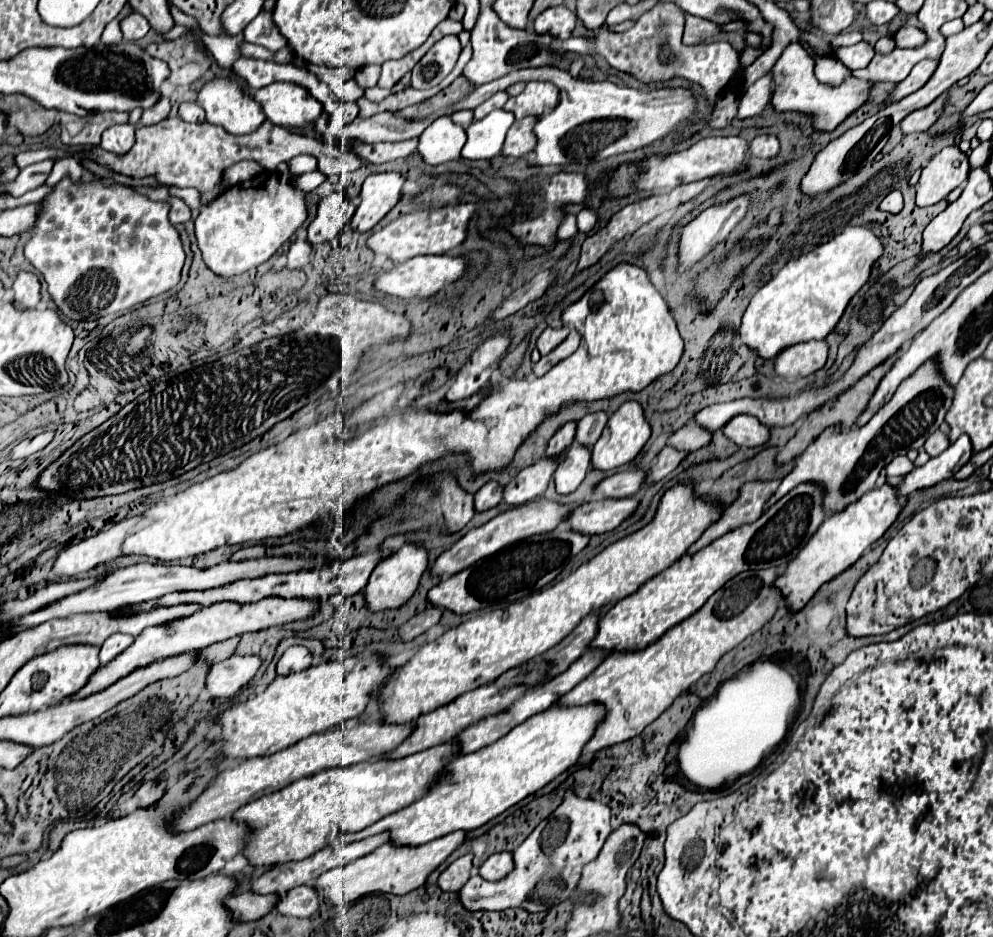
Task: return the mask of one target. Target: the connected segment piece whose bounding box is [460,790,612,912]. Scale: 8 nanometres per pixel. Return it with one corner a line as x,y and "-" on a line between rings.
568,790
562,804
514,850
514,872
500,882
488,882
474,872
460,890
462,904
468,910
506,910
522,906
528,912
546,912
564,902
576,890
580,880
580,874
572,874
572,870
592,862
602,850
604,840
610,836
610,818
612,808
608,804
592,798
580,798

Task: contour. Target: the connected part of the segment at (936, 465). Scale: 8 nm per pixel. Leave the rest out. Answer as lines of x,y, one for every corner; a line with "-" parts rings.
964,434
960,436
956,442
952,442
940,456
930,458
924,466
914,468
904,482
898,486
900,496
908,496
912,494
916,488
928,488
934,486
940,480
952,478
970,458
972,458
974,450
972,450
972,442
970,438

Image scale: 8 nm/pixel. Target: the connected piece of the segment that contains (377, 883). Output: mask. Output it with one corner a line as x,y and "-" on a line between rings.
458,830
456,834
446,834
444,838
436,838
428,844
420,846
396,846
394,842
388,842
380,848
376,848
372,854
362,856
346,866
338,866
328,870
316,880
316,886
322,888
326,904
332,906
347,906
362,894
370,892
388,892
388,894
406,894
410,890
420,888
426,878
436,870
464,840
468,832

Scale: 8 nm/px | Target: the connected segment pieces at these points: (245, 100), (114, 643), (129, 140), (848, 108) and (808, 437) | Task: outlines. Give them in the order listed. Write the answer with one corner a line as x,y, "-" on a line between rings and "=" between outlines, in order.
214,76
210,82
204,82
196,100
206,110
206,120
212,124
224,126
230,134
250,134
254,132
266,118
260,110
260,104
252,94
246,94
238,76
=
112,634
100,650
100,664
108,664
114,656
118,656
122,650
126,650
134,642
134,636
128,634
=
116,124
116,126
110,126
108,130
104,130
100,148
108,150
108,152
124,154
130,150
132,144
134,144
134,126
132,124
=
790,44
776,66
772,68
772,76
776,82
776,92
772,96
772,104
778,112
784,110
800,110
800,112
812,112
814,114
814,128
830,132
834,130
850,112
854,112
866,98
872,82
864,82
858,78
846,78
840,86
826,86
820,84
814,76
814,60
810,52
800,44
=
898,350
890,360
884,360
882,362
882,366
876,366
874,370
870,370
868,374
864,374
854,386
850,386
848,390
844,390
842,394
838,394
836,398
832,398
832,400
828,400
824,406
820,406
820,410
814,410
812,414
808,414
806,416
806,420
804,420
804,424
798,428
798,432
794,434
794,438
778,452
778,458
776,458
776,462
778,464
784,464
784,462
790,462
792,458
796,458
798,454
802,454
804,452
804,448
816,438
816,436
820,436
820,432
824,430
824,428
828,428
828,426
832,426
832,424
844,424
846,428
850,428
850,426
854,426
856,424
856,420
860,418
860,414
866,410
866,406
868,406
868,402
870,402
870,398
872,398
872,394
876,392
876,386
880,384
880,378
884,378
884,374
886,374
886,370
896,362
896,358
902,354
902,350

